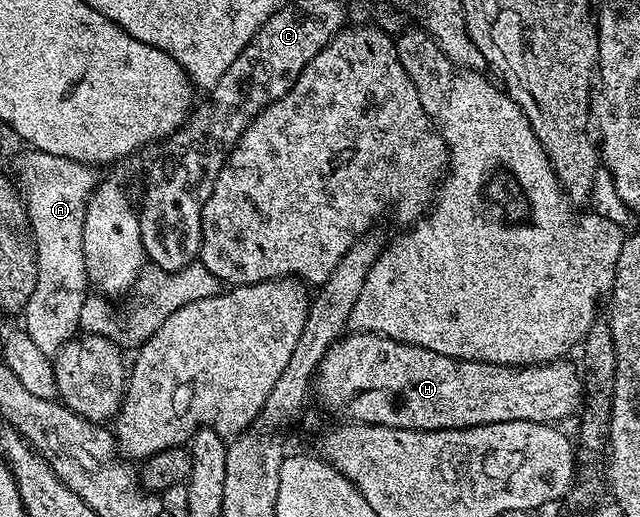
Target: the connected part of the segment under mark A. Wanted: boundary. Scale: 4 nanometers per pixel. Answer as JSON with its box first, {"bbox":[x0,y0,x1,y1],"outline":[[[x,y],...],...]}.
{"bbox":[19,149,100,356],"outline":[[[27,149],[20,160],[19,192],[26,208],[27,225],[37,258],[36,287],[22,311],[23,329],[41,352],[52,356],[78,328],[80,309],[88,294],[83,254],[83,224],[87,201],[100,176],[93,165]]]}

